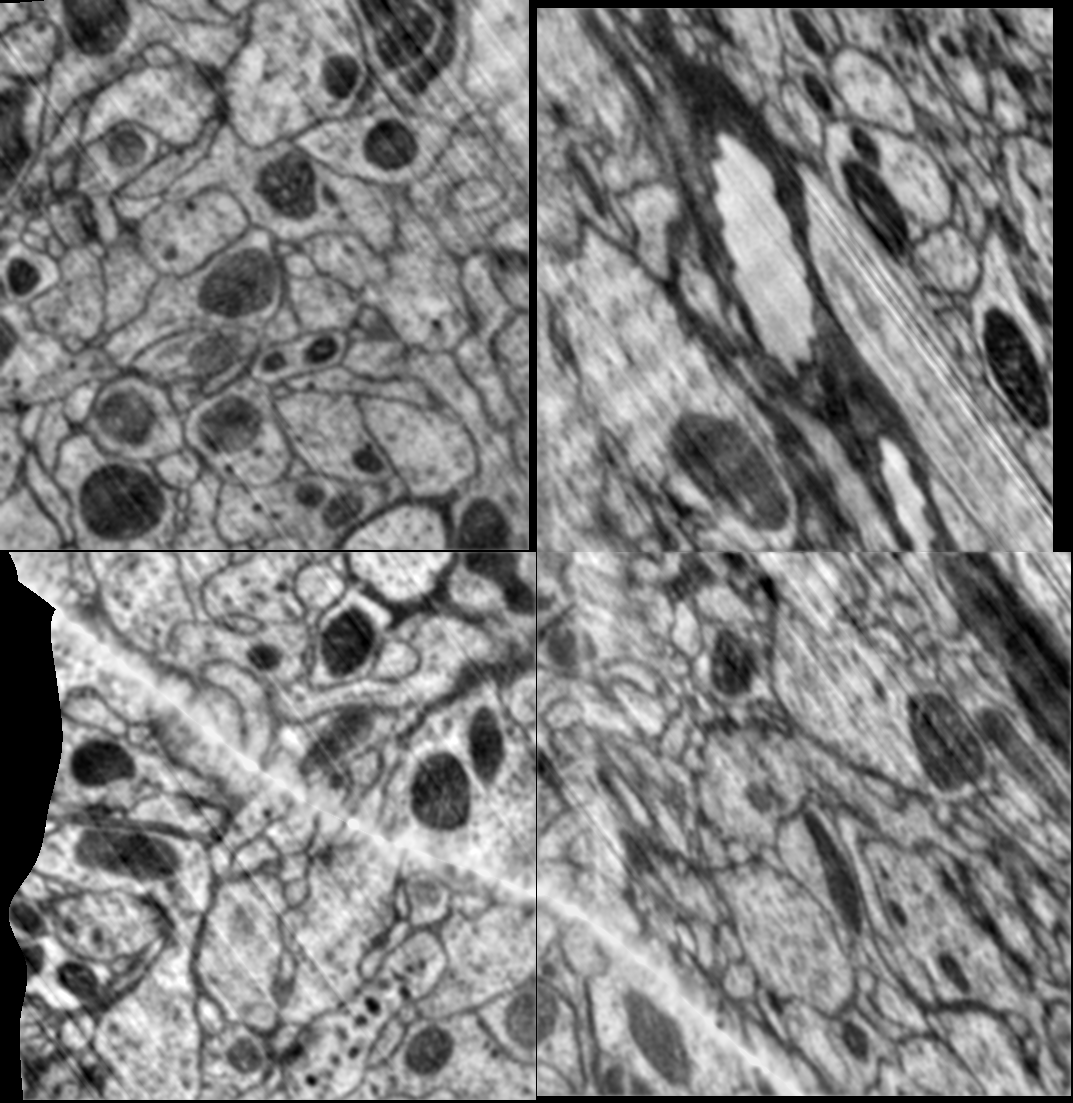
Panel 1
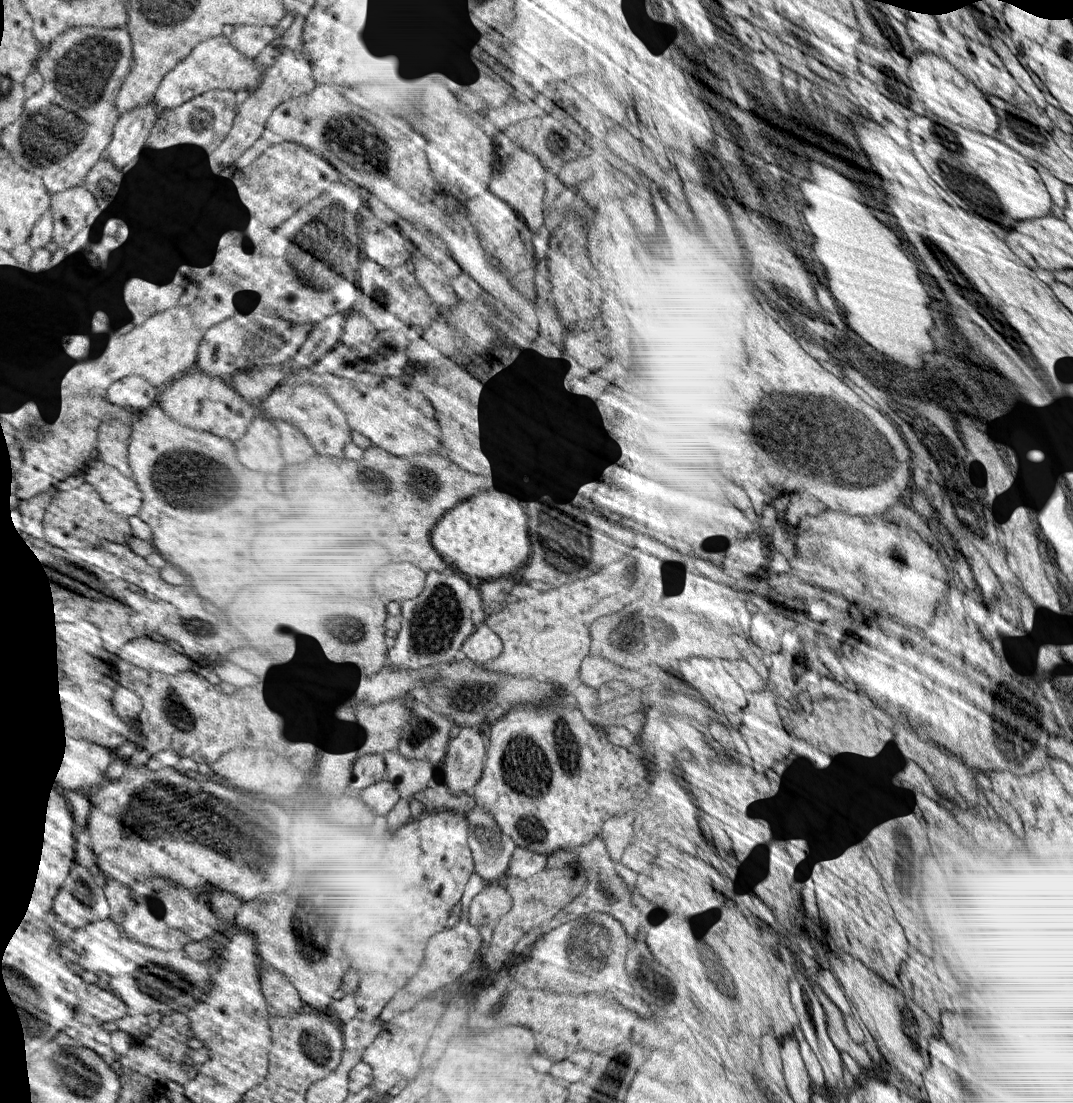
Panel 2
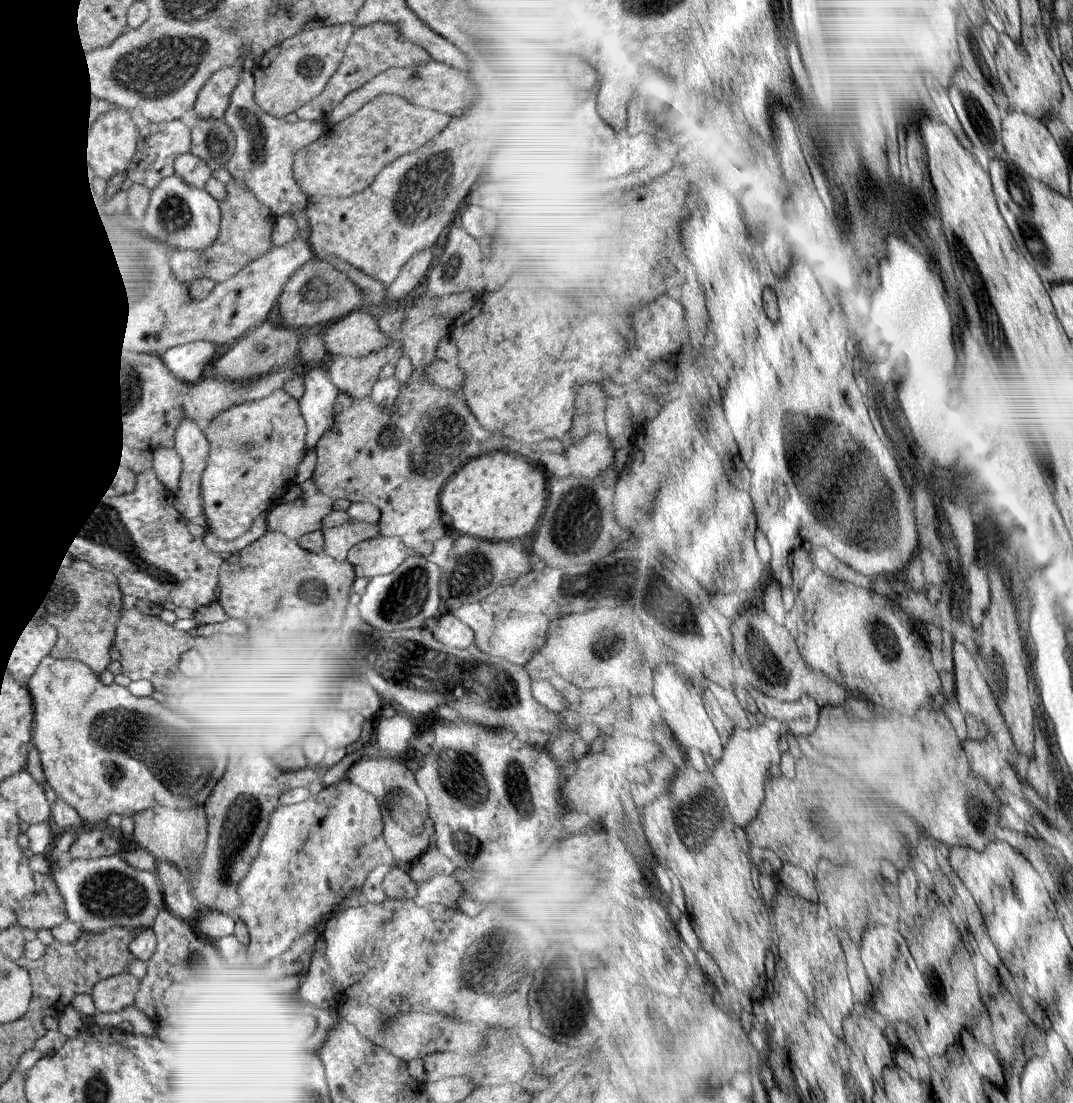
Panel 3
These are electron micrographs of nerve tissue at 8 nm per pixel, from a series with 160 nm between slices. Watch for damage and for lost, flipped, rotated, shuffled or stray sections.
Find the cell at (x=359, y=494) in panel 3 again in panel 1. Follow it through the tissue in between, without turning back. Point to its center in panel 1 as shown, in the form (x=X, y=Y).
(x=320, y=510)

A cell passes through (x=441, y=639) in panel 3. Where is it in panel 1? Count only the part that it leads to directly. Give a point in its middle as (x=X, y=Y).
(x=396, y=660)

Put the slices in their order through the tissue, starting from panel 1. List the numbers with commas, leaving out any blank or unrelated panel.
1, 2, 3

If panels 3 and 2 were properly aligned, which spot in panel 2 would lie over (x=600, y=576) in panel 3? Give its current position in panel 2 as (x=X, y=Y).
(x=603, y=577)

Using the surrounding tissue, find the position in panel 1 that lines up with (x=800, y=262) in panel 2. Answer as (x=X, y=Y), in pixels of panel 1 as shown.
(x=719, y=283)

